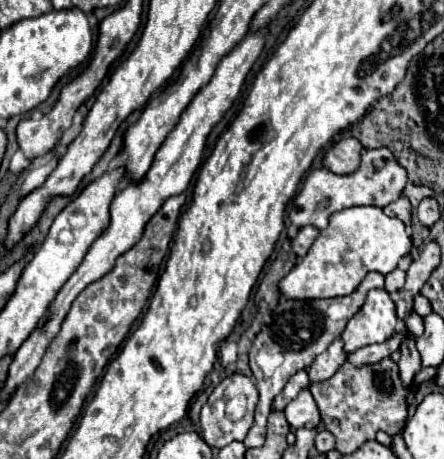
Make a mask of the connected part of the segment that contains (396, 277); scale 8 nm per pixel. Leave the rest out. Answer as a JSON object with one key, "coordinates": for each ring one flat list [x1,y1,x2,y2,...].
{"coordinates":[[396,268,390,274,386,274,386,286,384,286,386,292,390,292,390,294,398,292,404,286,404,276,406,276,406,272,402,272,400,268]]}

